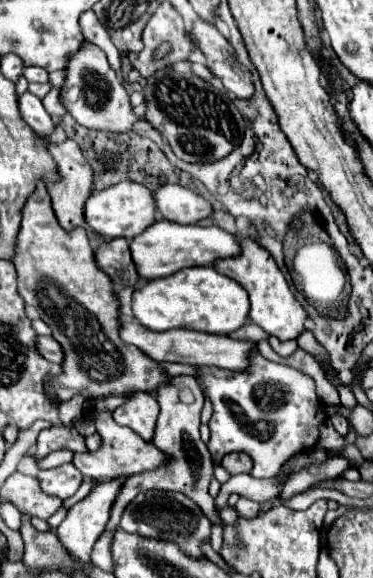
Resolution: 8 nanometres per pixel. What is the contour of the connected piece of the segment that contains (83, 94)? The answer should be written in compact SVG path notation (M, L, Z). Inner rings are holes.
M82 42L80 50L68 56L66 64L66 80L60 92L62 104L72 118L90 130L106 130L106 132L128 132L138 116L132 112L130 96L116 72L108 64L108 58L102 48L92 42Z

